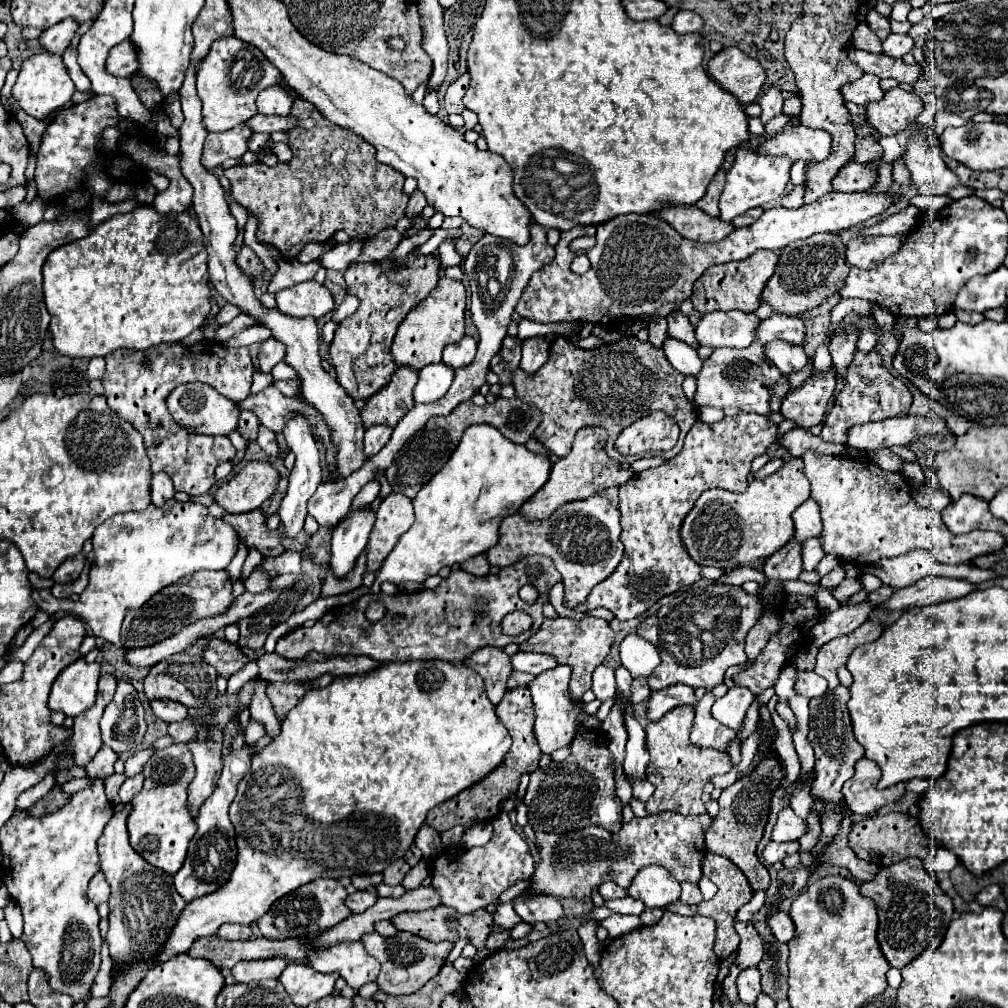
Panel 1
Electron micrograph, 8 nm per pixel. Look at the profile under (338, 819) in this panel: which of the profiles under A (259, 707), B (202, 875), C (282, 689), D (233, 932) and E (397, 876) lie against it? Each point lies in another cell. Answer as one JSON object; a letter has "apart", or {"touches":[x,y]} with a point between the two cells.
{"A":{"touches":[280,730]},"B":{"touches":[235,837]},"C":{"touches":[295,705]},"D":{"touches":[230,923]},"E":{"touches":[391,863]}}

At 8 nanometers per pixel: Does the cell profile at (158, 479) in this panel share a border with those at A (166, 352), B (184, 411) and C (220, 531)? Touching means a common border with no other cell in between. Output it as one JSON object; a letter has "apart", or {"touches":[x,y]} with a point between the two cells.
{"A":{"touches":[169,477]},"B":"apart","C":{"touches":[161,505]}}

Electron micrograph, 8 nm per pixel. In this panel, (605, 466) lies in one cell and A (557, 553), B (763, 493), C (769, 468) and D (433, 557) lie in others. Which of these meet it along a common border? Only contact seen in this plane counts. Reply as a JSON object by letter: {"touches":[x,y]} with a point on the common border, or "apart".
{"A":{"touches":[557,508]},"B":"apart","C":"apart","D":{"touches":[539,488]}}

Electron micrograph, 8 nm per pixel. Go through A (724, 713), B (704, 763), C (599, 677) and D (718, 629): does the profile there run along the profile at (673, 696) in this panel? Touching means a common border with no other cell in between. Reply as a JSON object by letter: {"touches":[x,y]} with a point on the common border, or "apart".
{"A":"apart","B":{"touches":[671,710]},"C":"apart","D":{"touches":[673,684]}}

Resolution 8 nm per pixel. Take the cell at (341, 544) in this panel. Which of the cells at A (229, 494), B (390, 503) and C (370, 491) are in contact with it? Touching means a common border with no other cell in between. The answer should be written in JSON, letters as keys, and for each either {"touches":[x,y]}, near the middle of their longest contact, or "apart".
{"A":"apart","B":{"touches":[370,531]},"C":{"touches":[355,509]}}

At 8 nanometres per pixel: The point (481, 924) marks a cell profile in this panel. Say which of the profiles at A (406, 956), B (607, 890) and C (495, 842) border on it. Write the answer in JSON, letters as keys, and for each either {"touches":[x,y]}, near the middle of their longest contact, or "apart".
{"A":{"touches":[426,939]},"B":"apart","C":{"touches":[460,911]}}

